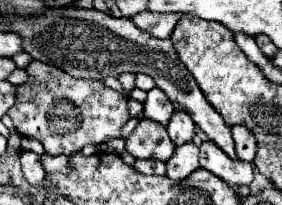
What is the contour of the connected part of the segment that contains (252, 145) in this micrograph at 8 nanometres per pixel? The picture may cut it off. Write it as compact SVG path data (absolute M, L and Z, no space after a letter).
M232 126L232 136L236 142L236 154L244 162L252 162L256 156L256 138L246 126Z

